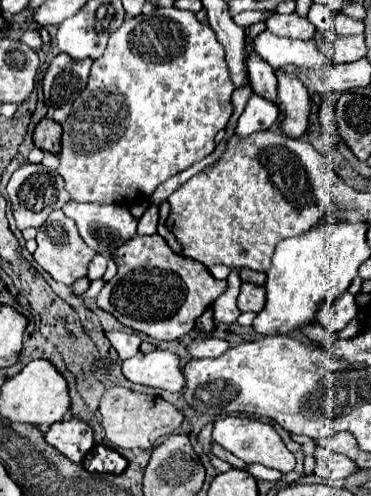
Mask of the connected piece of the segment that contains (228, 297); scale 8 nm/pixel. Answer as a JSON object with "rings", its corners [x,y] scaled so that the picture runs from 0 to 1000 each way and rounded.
{"rings":[[[623,544],[617,560],[612,560],[612,581],[606,589],[574,609],[574,621],[580,621],[580,645],[601,649],[601,653],[623,653],[639,645],[639,637],[650,633],[633,605],[639,605],[639,593],[644,593],[644,577],[650,577],[650,565],[644,565],[644,548],[639,544]]]}

